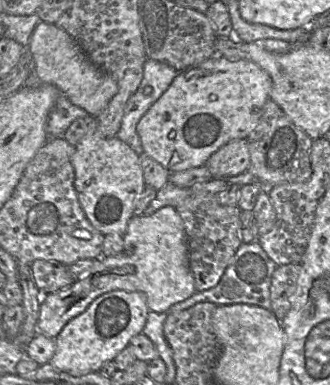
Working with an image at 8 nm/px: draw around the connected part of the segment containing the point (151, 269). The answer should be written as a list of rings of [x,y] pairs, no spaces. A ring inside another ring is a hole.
[[[164,206],[151,215],[133,216],[123,239],[124,249],[120,254],[95,258],[97,262],[85,277],[65,289],[43,294],[37,322],[39,333],[55,339],[64,326],[83,313],[93,300],[114,290],[142,293],[149,311],[157,313],[168,313],[172,305],[196,292],[185,226],[175,207]]]

